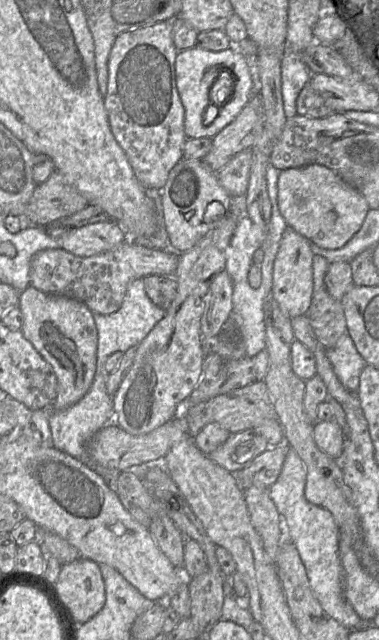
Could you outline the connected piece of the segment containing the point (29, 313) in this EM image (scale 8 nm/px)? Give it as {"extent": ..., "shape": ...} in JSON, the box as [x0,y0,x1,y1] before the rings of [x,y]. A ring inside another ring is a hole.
{"extent":[19,285,98,410],"shape":[[[29,285],[20,293],[19,308],[23,314],[21,333],[33,345],[41,357],[51,365],[57,379],[57,396],[49,410],[64,410],[77,403],[90,389],[97,362],[98,332],[92,311],[81,301],[48,294]]]}

